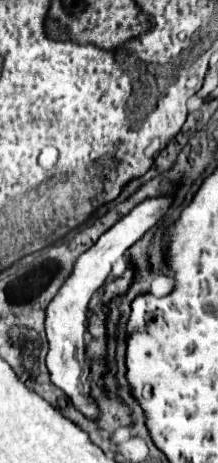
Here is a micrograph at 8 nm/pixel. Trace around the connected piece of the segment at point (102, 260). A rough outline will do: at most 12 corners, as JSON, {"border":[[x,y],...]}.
{"border":[[147,198],[85,254],[47,306],[47,370],[99,420],[85,356],[87,308],[113,264],[173,204]]}

